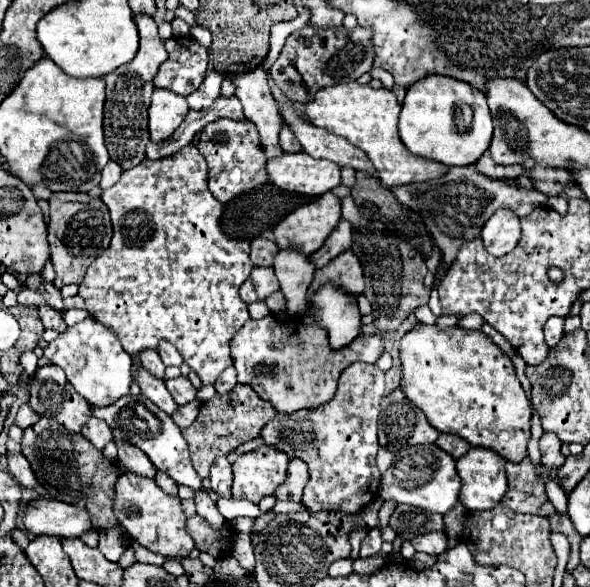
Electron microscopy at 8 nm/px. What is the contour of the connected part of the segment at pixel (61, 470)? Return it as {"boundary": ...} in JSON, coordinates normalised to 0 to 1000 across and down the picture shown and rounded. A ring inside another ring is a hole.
{"boundary":[[[73,709],[63,722],[56,722],[53,729],[42,729],[36,746],[36,770],[49,784],[66,825],[80,831],[90,848],[147,865],[161,903],[185,899],[188,893],[208,903],[205,893],[195,886],[195,876],[188,865],[188,852],[195,845],[192,838],[195,818],[205,807],[195,801],[195,790],[175,780],[171,767],[164,767],[141,739],[114,736],[97,716]]]}

